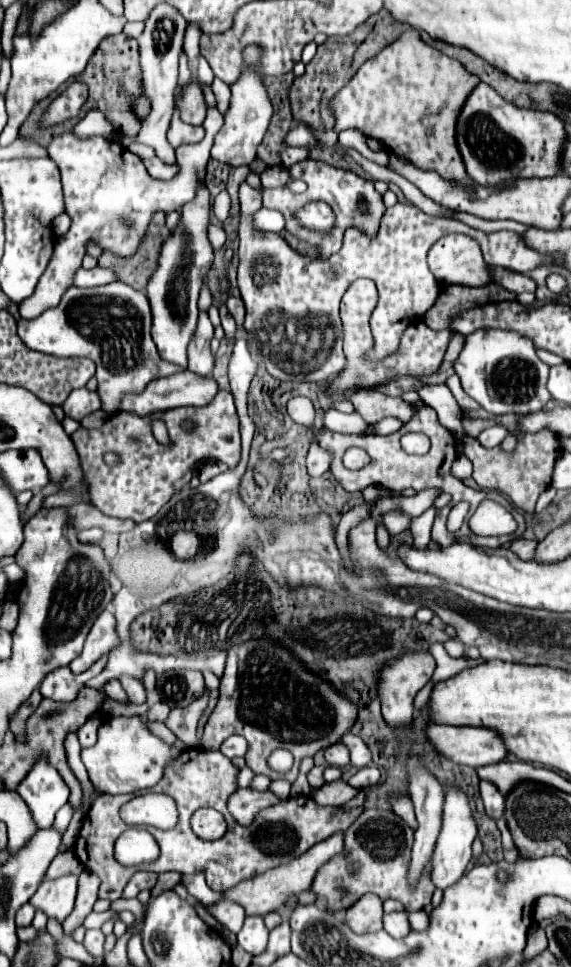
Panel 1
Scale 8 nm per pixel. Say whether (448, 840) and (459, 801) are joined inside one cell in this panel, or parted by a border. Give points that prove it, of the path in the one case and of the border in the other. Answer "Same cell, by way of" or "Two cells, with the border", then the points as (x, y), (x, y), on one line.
Same cell, by way of (455, 821)

